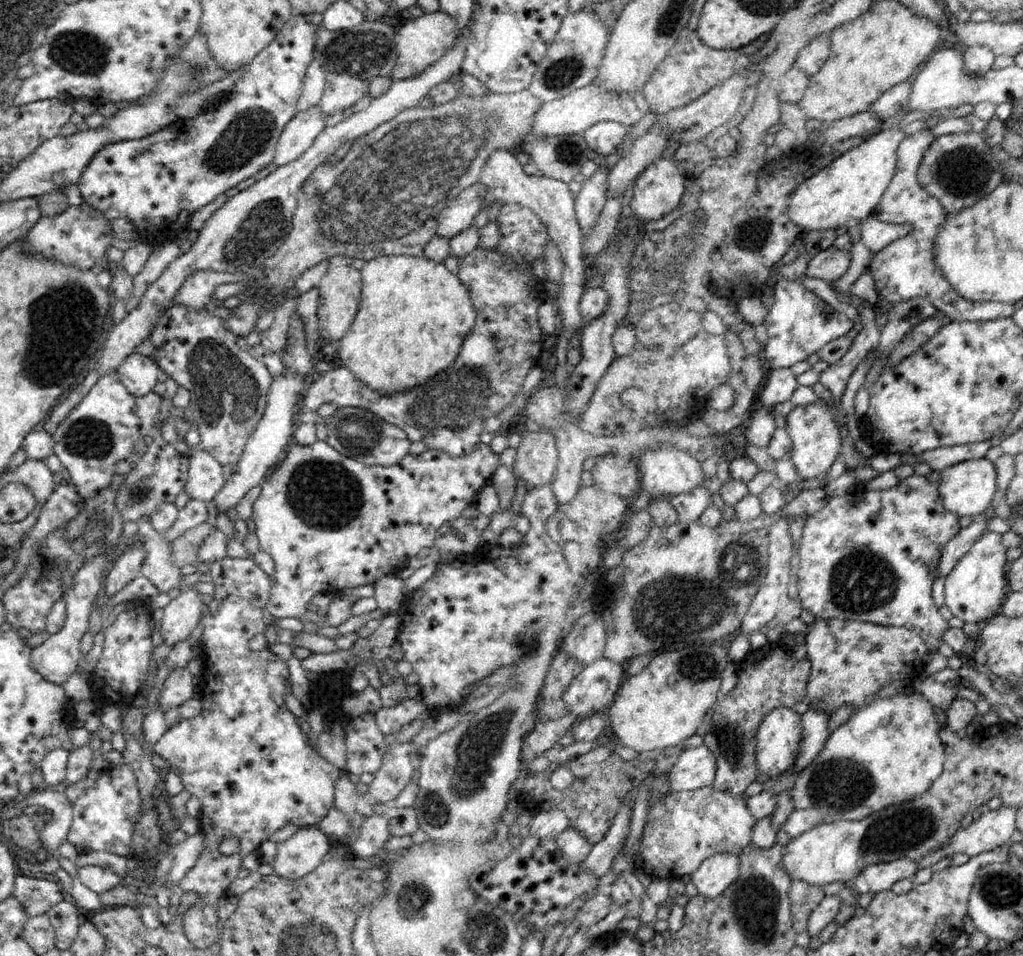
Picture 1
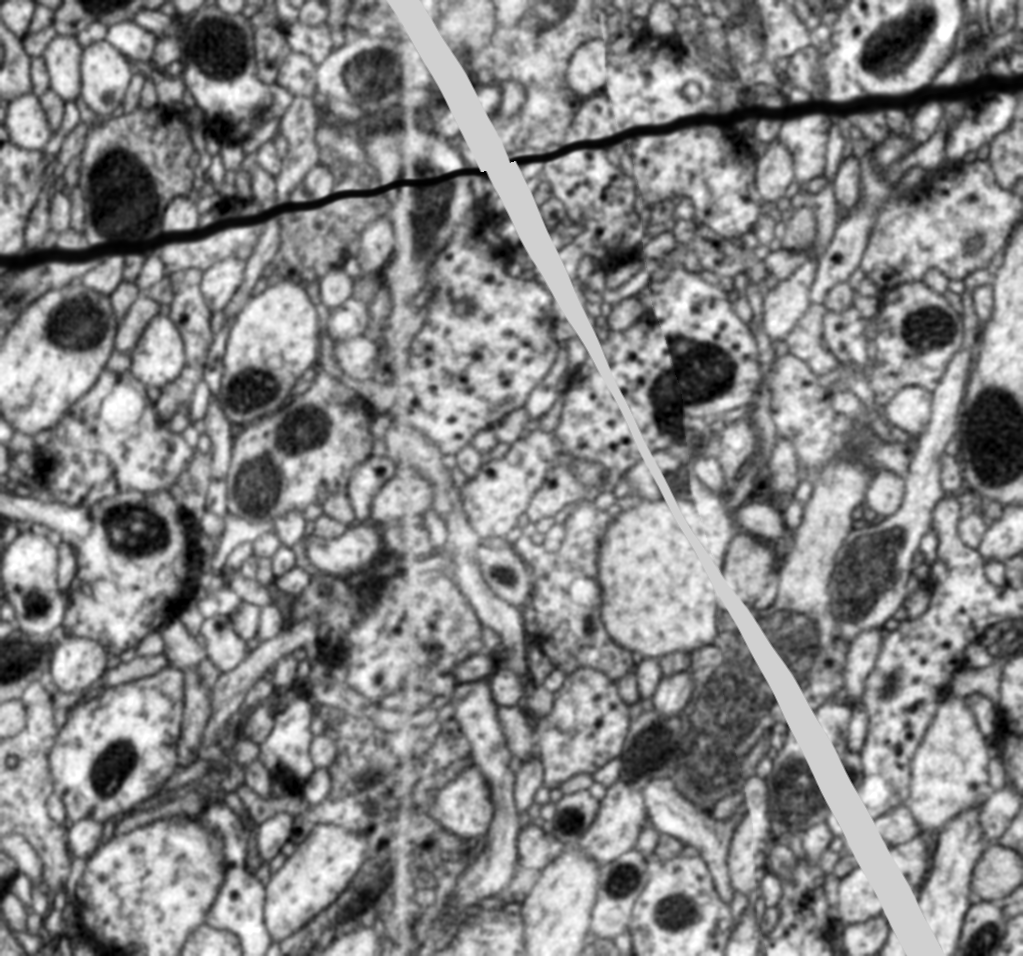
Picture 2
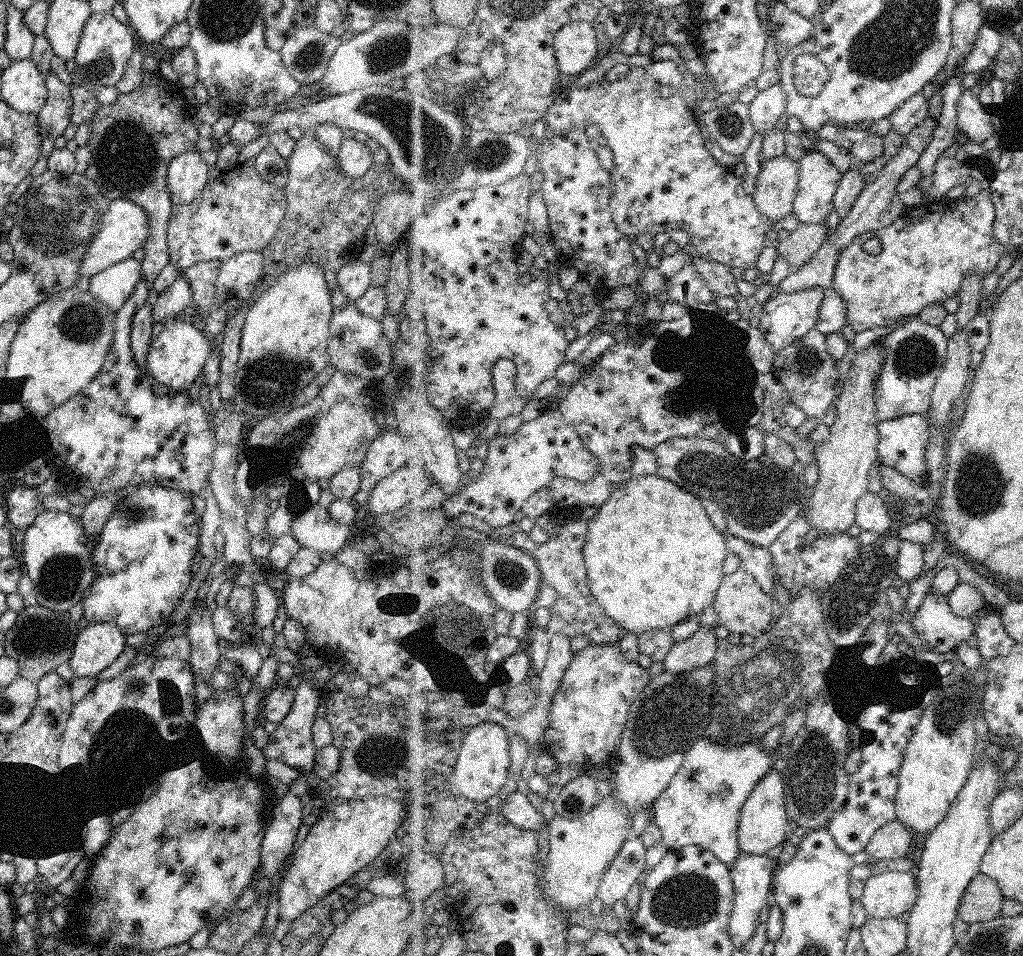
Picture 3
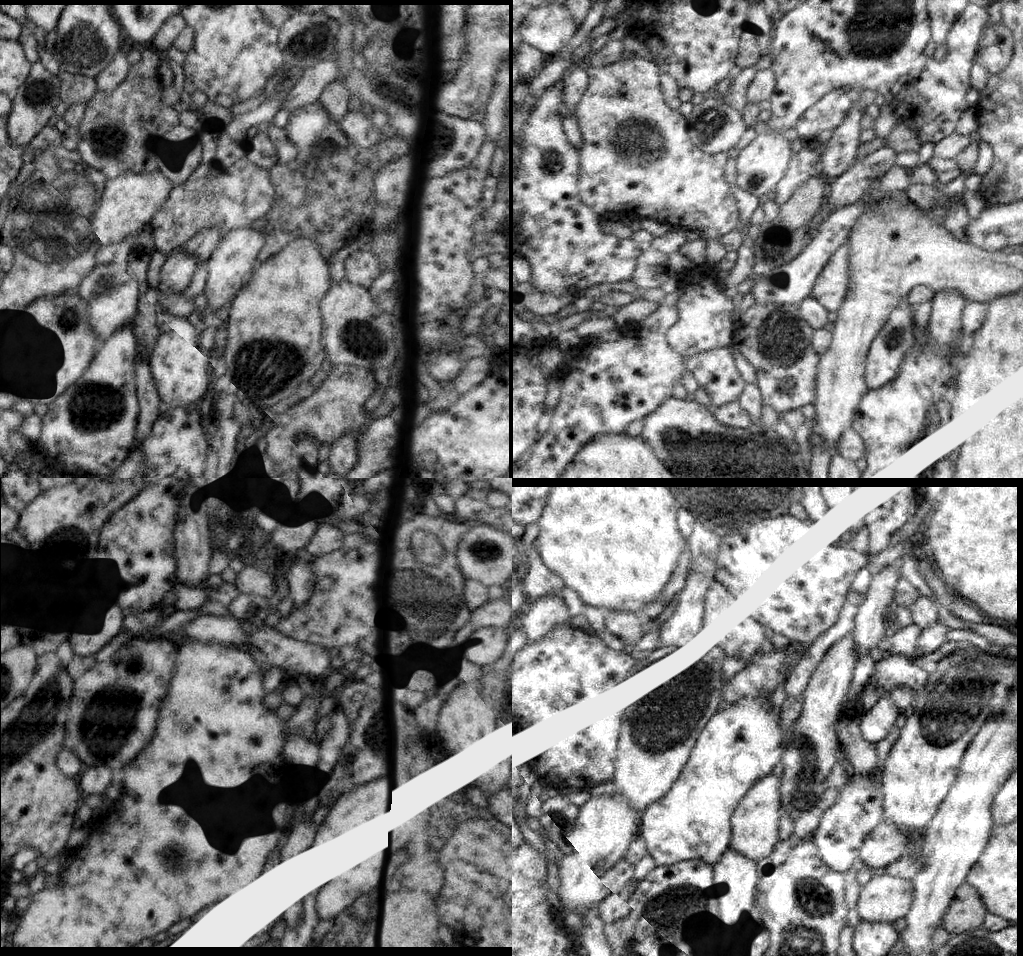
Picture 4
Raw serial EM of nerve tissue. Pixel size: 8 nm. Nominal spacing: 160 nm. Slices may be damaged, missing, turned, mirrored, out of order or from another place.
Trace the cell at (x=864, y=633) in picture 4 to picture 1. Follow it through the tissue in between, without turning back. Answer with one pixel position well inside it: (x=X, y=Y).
(x=298, y=133)

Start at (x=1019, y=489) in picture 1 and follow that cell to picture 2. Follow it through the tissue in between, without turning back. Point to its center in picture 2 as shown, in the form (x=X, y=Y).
(x=0, y=785)

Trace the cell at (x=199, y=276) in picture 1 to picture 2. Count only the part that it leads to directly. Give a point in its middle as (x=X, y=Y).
(x=888, y=491)

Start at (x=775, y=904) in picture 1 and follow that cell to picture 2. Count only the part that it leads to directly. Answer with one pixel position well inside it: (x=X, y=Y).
(x=129, y=170)

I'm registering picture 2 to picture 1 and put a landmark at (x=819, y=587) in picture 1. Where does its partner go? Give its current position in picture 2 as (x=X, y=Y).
(x=171, y=508)

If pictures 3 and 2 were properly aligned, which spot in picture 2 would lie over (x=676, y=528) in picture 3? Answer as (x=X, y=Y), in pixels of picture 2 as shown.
(x=675, y=541)

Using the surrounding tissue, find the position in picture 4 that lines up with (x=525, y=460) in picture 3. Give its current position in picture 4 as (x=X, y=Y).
(x=486, y=442)

